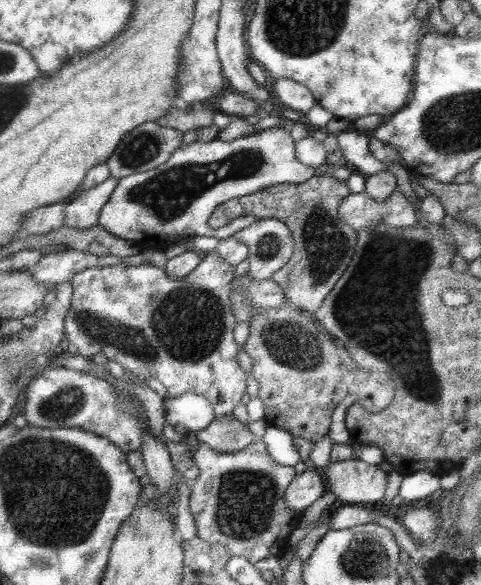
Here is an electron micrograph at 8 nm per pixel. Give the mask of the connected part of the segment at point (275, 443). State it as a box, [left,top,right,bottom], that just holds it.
[260,426,300,467]

